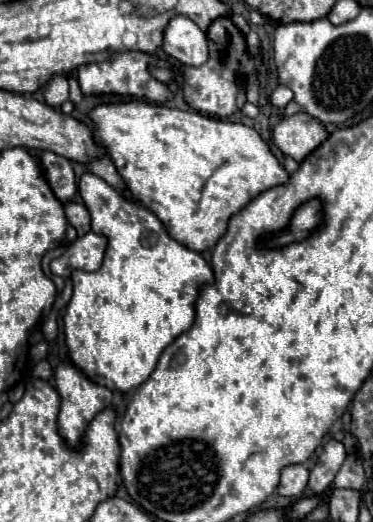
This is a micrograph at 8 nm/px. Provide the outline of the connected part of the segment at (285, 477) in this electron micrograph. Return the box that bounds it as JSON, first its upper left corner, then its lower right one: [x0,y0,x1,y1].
[279,465,309,497]

